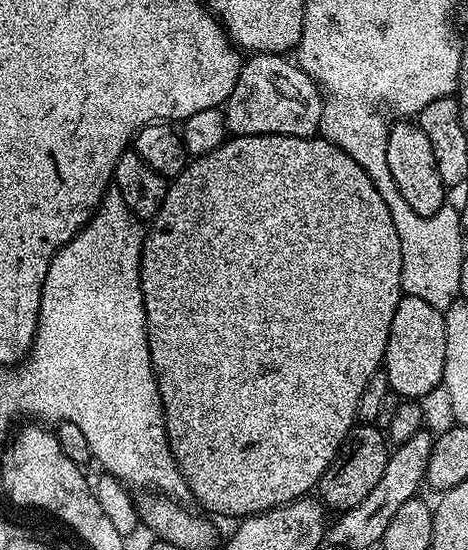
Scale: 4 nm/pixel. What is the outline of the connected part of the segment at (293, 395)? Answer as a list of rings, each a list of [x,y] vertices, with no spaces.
[[[233,135],[222,145],[215,147],[215,151],[202,157],[192,158],[186,164],[183,172],[169,181],[167,199],[163,199],[163,207],[159,207],[159,211],[153,216],[152,222],[148,226],[145,234],[145,246],[141,252],[141,290],[145,304],[145,334],[165,412],[165,430],[169,440],[169,450],[173,452],[175,463],[183,475],[186,490],[191,494],[191,497],[193,493],[194,499],[202,505],[202,507],[200,506],[202,510],[210,509],[210,511],[205,511],[210,514],[218,513],[221,517],[244,519],[252,514],[266,513],[269,509],[297,501],[303,496],[312,494],[318,488],[321,476],[325,474],[327,467],[335,459],[337,448],[343,443],[343,439],[357,421],[359,399],[363,395],[363,387],[367,387],[367,379],[371,379],[371,375],[375,375],[375,371],[382,368],[387,351],[387,339],[391,335],[391,319],[395,319],[395,307],[403,296],[401,291],[402,267],[403,255],[399,247],[399,231],[395,231],[395,222],[391,220],[391,211],[387,211],[387,203],[383,203],[383,195],[379,195],[379,191],[375,191],[375,183],[371,183],[371,179],[367,179],[367,171],[363,171],[363,167],[359,167],[359,163],[355,163],[355,159],[351,159],[351,155],[347,155],[347,151],[335,147],[335,143],[331,143],[323,136],[251,135],[250,137],[239,137]]]

